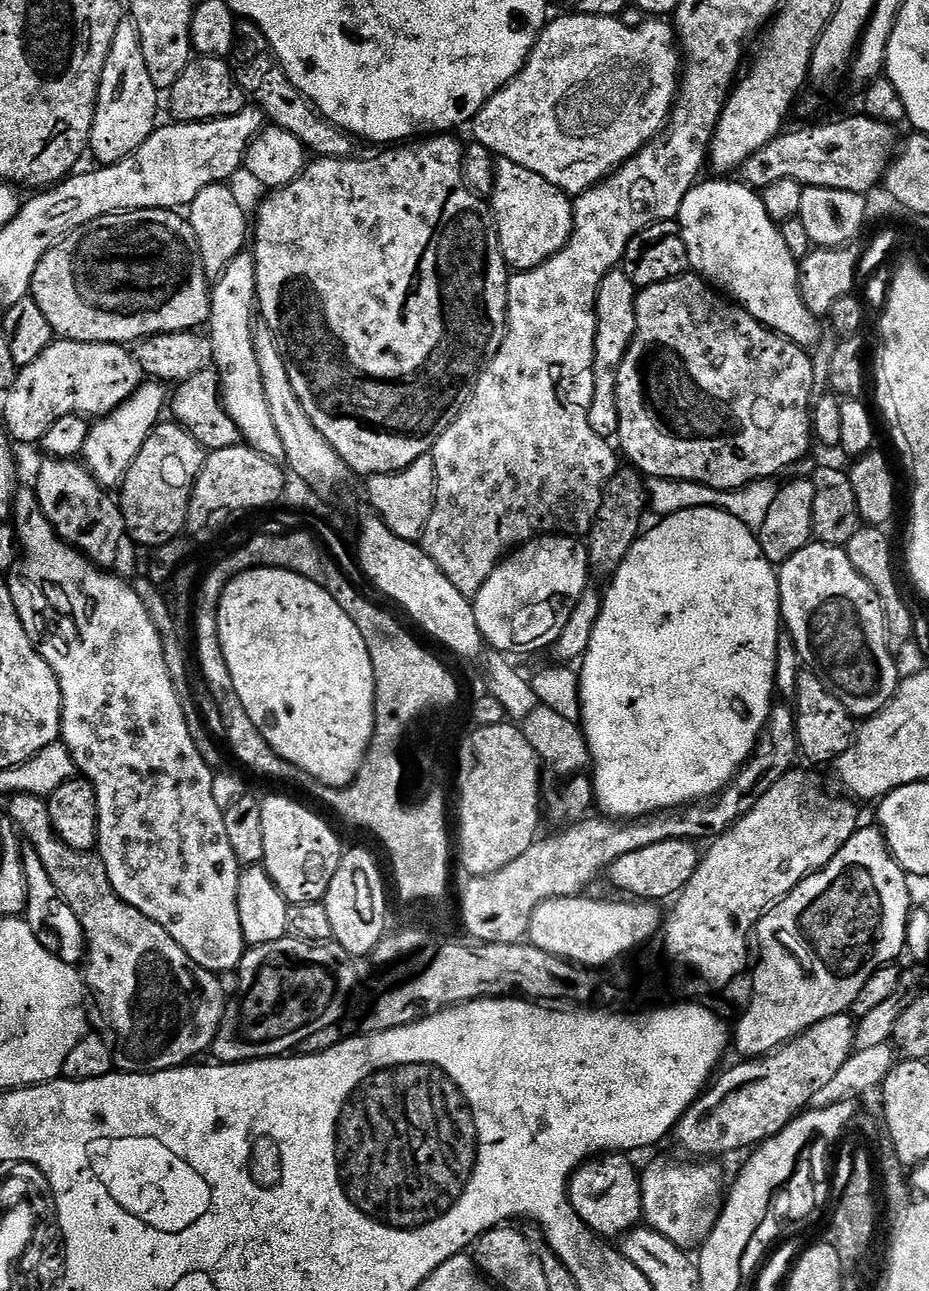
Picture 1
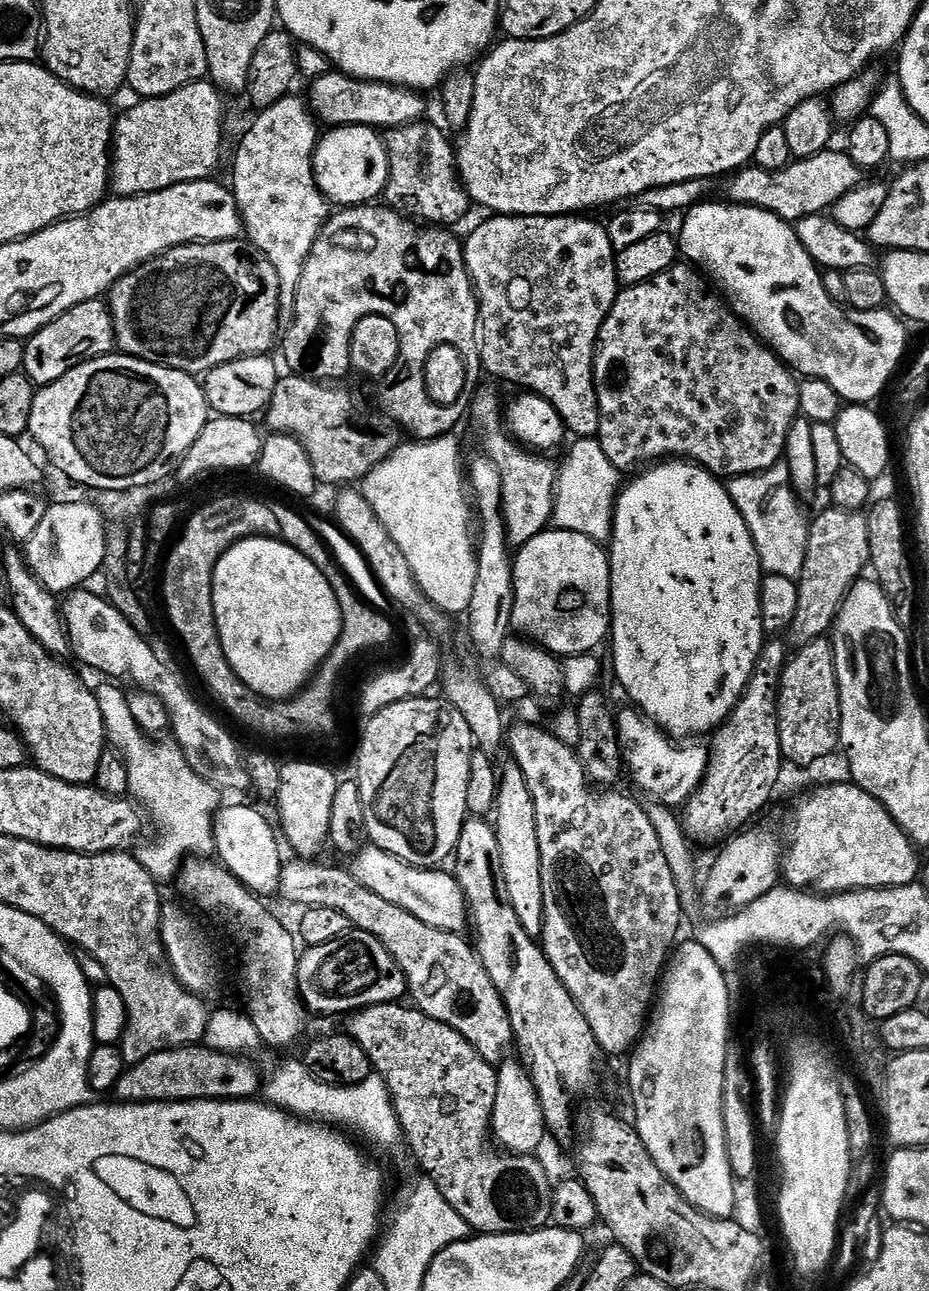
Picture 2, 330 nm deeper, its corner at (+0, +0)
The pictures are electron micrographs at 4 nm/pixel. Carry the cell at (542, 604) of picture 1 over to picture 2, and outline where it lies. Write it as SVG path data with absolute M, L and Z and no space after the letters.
M545 530L515 553L512 569L512 627L521 637L535 641L557 658L595 653L596 647L609 639L612 627L612 565L609 553L599 543L586 534Z

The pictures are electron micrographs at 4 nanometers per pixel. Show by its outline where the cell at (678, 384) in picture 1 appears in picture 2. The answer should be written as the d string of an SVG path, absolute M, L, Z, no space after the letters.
M684 262L673 264L662 274L646 282L625 287L617 295L610 314L604 320L600 338L596 341L594 371L596 373L596 397L600 407L598 439L606 457L619 470L632 468L639 460L660 462L665 458L683 458L685 461L699 464L717 478L765 472L767 468L781 463L786 446L786 434L790 434L790 426L800 416L800 403L798 402L800 385L792 369L709 287L705 277L695 267Z

